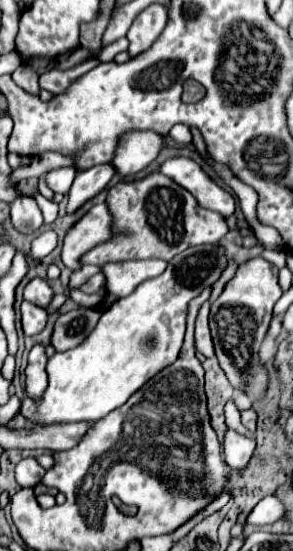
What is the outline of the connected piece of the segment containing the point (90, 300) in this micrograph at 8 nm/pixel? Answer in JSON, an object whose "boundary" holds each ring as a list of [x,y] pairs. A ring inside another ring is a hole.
{"boundary":[[[101,289],[99,293],[93,293],[93,295],[87,295],[83,291],[71,291],[71,299],[81,305],[81,307],[99,307],[101,301],[105,299],[105,289]]]}

